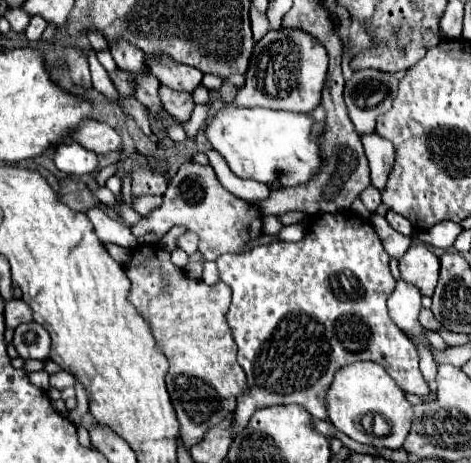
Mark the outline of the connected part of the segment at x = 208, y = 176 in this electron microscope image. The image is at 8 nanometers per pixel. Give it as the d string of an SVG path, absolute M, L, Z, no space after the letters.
M190 161L182 165L178 173L170 179L166 193L162 195L162 205L150 215L144 215L136 225L132 225L132 233L136 237L142 237L146 233L164 237L174 225L184 225L188 231L194 231L200 237L200 253L204 257L202 261L189 263L185 267L190 279L200 279L205 261L214 261L224 253L240 253L248 239L256 239L260 235L262 215L256 205L230 195L220 185L210 165Z

